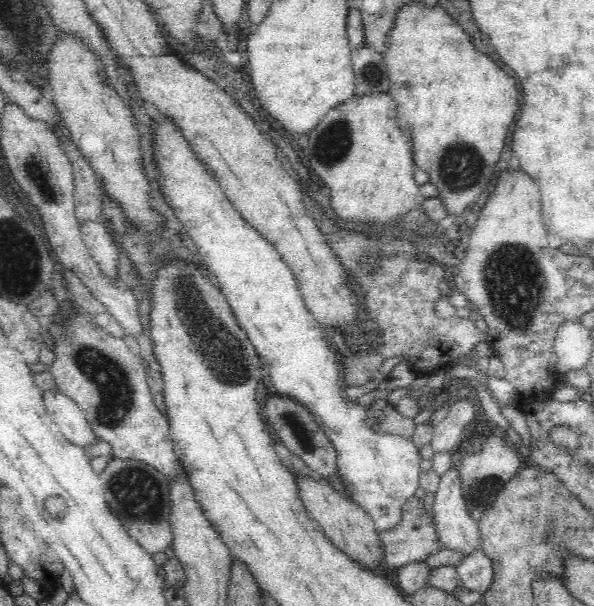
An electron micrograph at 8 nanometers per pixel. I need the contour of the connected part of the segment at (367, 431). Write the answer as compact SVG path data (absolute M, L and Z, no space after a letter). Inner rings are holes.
M159 113L153 114L155 119L150 124L152 130L153 161L159 177L161 193L173 209L173 215L187 231L195 243L206 269L216 278L219 290L230 304L233 314L241 328L248 334L256 353L270 367L270 382L279 395L297 400L317 421L323 433L329 438L336 452L336 472L347 493L375 523L377 532L388 531L400 523L404 502L414 496L420 486L419 467L421 462L420 450L413 446L410 438L397 434L381 434L371 421L373 412L357 402L349 404L344 393L345 386L339 378L339 363L337 353L325 339L321 323L315 320L303 301L299 285L293 272L281 255L269 244L257 230L254 230L241 217L241 214L227 199L221 186L207 172L205 166L195 157L181 129L171 117Z

